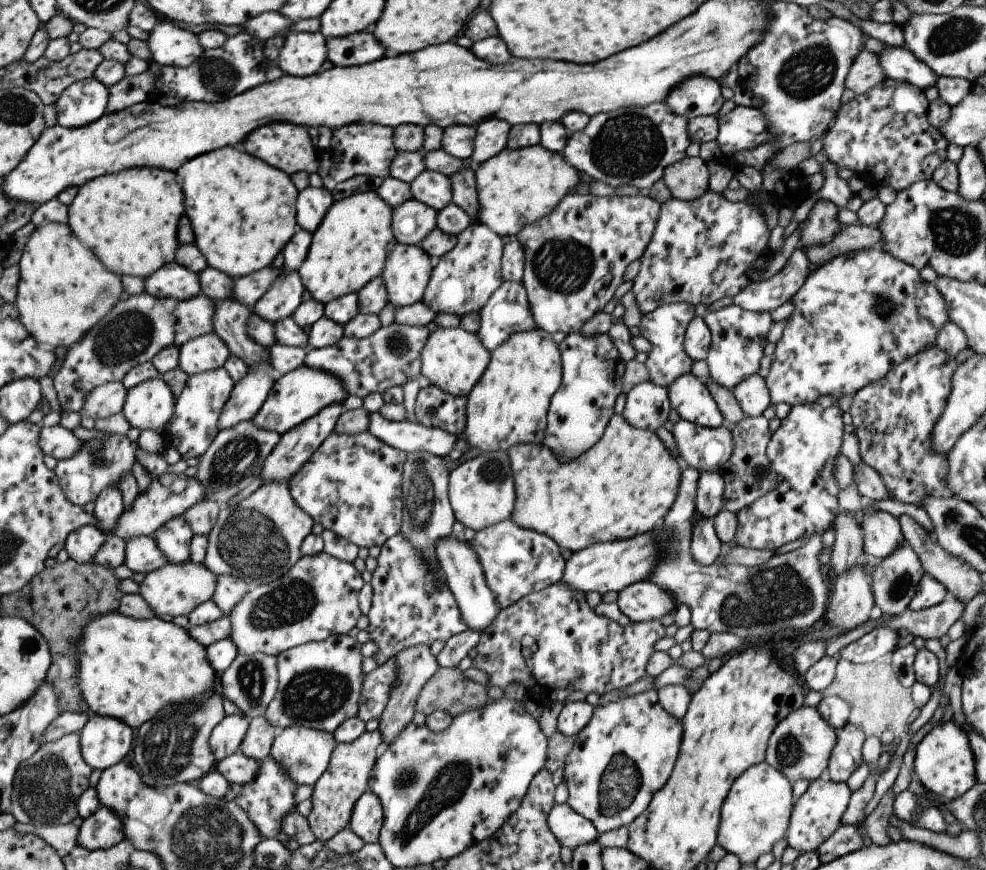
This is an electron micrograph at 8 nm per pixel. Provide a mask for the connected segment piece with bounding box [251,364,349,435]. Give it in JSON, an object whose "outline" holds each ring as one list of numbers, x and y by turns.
{"outline":[[303,364,288,373,276,376,274,383,269,389,267,398,254,414,251,422,260,429,282,435,286,430,315,416,326,406,342,404,348,395,343,383,336,376]]}

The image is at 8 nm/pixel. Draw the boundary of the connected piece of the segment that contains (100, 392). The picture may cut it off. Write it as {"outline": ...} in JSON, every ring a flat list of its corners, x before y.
{"outline":[[109,381,91,389,82,402,81,414,91,420,104,419,122,412,126,388,121,381]]}

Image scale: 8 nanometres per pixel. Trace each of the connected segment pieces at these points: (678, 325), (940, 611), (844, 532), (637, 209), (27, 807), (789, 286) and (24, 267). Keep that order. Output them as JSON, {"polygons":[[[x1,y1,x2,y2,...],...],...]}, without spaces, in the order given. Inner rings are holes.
{"polygons":[[[664,302,655,310,642,316,637,327,640,330,640,335,650,342,650,349,644,363,648,370,648,378,653,384,666,388,675,378,690,372,692,360,685,354,682,340,684,330,694,317,693,310,694,306,684,302]],[[948,596,939,604,926,609,912,611,907,608,877,627,891,627,896,632,899,628,905,628,914,637,920,636,924,640,928,638,937,640,947,632,947,628,957,618,962,616,963,611,964,602,957,600,953,596]],[[839,512,833,520,833,528,834,541,830,548,829,566,838,577,855,566,863,554,862,528,849,512]],[[571,193,549,214,525,225,515,236,524,252,524,269,519,281,525,289,536,328,550,335,553,332,574,333,585,321,600,313,612,299,615,288,625,280,626,268,642,256,652,237,659,207,646,193,630,196]],[[79,733,65,734,65,736,61,736,57,740,41,743,27,760,21,761,17,765,16,773,13,777,13,786,11,786,8,812,13,816,15,822,32,824,37,828,71,822,77,816,77,798,89,787,88,776,91,769,81,756]],[[796,248,779,273,767,280,748,284,732,296,732,304,746,311,771,313,792,298,809,273,809,261,805,253]],[[45,223,43,226,36,227,29,235,24,244,24,250,18,261,17,266,20,270,20,277,17,283,17,296,14,300,14,305,17,307,18,317,20,323,25,327,25,330,34,338,39,344,50,344,54,348,56,346,63,346,68,349,73,346,104,314,109,312,109,309,119,300,121,296,122,284,120,282,120,275,111,274,109,270,94,257,94,254,71,232,71,229,66,224,61,223]]]}

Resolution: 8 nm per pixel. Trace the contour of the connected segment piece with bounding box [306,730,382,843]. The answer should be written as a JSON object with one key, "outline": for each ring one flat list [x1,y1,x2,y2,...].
{"outline":[[363,731,349,744,336,744,330,754,327,768,312,784,310,801,312,804,306,816,308,826,317,841,325,843,335,833,348,826,350,814,357,800,363,792,368,790,369,773,376,759,376,748,381,744,379,731]]}

